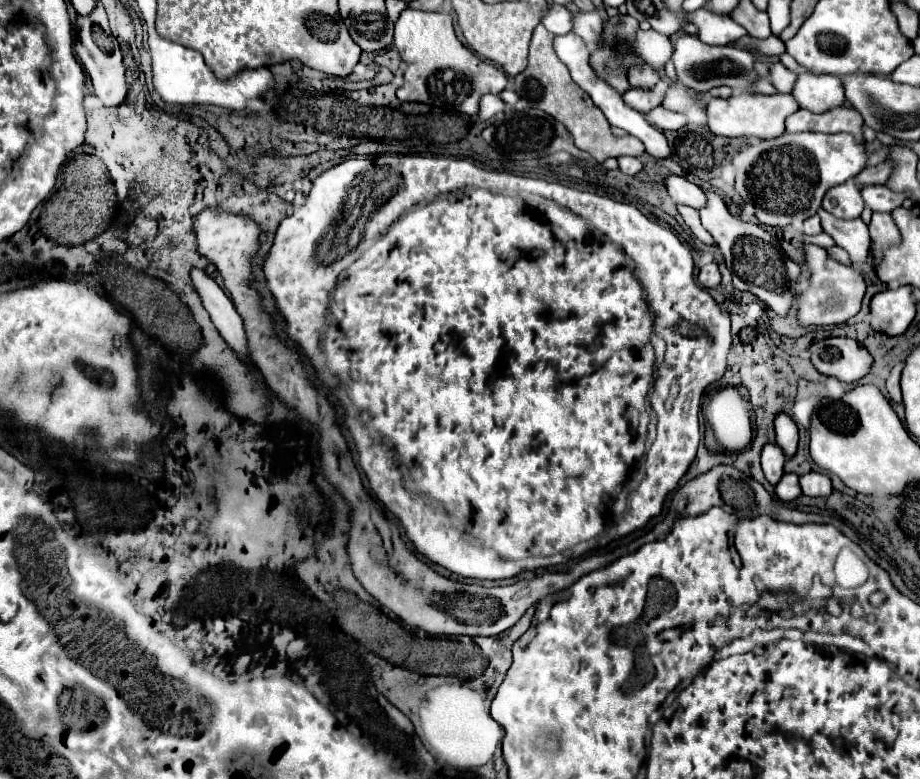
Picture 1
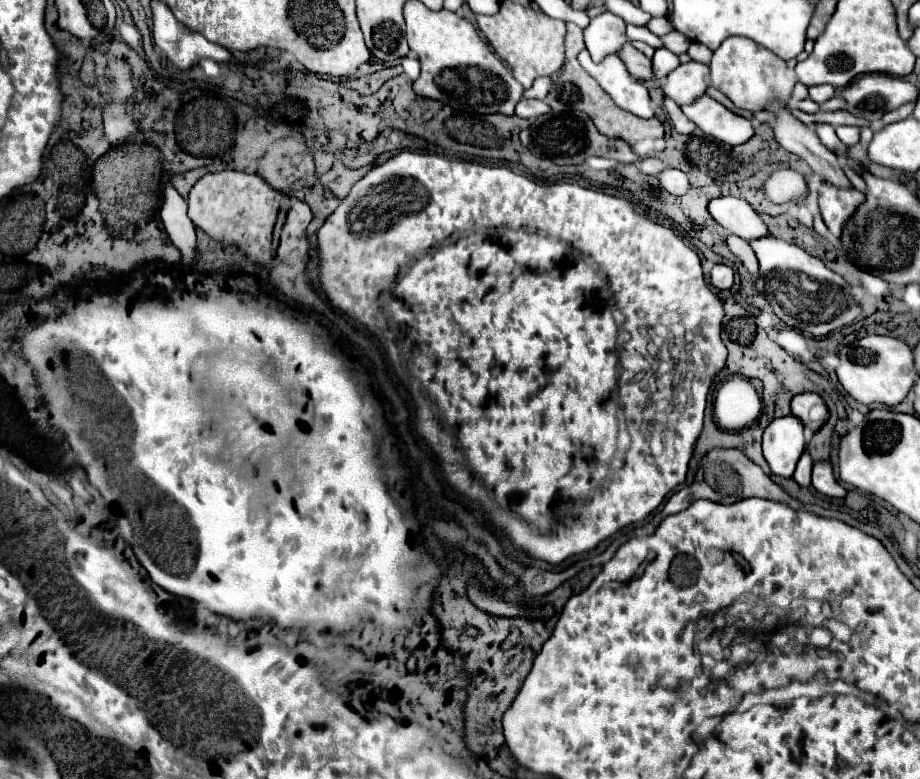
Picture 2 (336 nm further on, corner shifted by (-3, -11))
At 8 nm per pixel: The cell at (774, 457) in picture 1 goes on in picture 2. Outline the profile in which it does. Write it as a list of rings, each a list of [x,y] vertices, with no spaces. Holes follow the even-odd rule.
[[[795,415],[773,419],[763,433],[763,455],[771,471],[779,477],[793,477],[797,461],[805,449],[803,423]]]

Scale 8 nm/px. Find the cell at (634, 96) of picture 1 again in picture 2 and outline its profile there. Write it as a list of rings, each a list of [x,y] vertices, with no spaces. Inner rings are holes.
[[[689,61],[679,65],[675,71],[667,75],[667,83],[663,91],[675,103],[685,105],[699,99],[709,87],[709,67],[697,61]]]

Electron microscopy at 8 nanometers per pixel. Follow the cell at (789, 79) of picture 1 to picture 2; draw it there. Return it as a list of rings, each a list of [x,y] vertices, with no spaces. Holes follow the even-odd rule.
[[[817,85],[817,87],[809,87],[809,97],[815,103],[825,103],[835,95],[835,87],[833,85]]]

